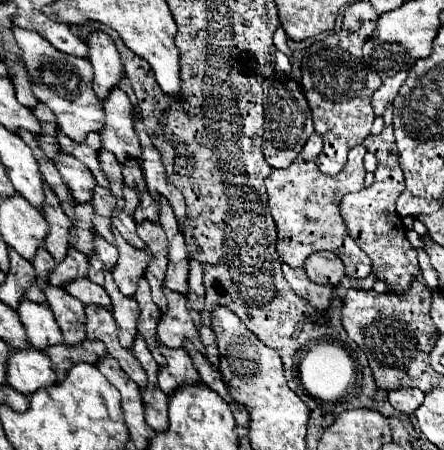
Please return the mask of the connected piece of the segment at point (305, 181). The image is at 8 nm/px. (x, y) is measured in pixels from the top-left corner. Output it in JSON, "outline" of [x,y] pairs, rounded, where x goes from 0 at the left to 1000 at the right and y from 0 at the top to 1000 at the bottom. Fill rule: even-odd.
{"outline":[[[714,296],[696,304],[682,336],[646,376],[615,376],[610,389],[597,398],[601,433],[606,433],[606,464],[610,478],[637,518],[637,531],[624,536],[624,558],[633,576],[655,593],[678,593],[682,580],[709,558],[745,558],[777,584],[777,607],[791,620],[818,620],[836,611],[836,580],[809,553],[804,536],[782,518],[782,500],[764,473],[764,447],[773,433],[818,420],[822,371],[818,371],[818,322],[800,322],[786,336],[786,353],[764,389],[732,389],[709,367],[709,353],[727,327],[727,313]]]}

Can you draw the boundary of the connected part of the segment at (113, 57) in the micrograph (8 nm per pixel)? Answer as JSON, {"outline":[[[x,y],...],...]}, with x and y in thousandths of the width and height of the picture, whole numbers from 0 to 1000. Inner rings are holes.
{"outline":[[[209,69],[196,82],[196,131],[209,144],[209,202],[223,220],[241,216],[245,198],[259,193],[277,162],[277,140],[250,82],[232,69]]]}

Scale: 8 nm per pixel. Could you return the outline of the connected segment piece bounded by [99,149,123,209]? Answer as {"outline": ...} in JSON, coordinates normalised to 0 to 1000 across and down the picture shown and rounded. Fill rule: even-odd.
{"outline":[[[227,331],[223,336],[223,367],[245,402],[245,420],[250,429],[264,438],[264,460],[277,464],[277,429],[273,429],[273,416],[277,416],[277,389],[273,389],[273,376],[268,376],[268,358],[259,353],[255,340]]]}

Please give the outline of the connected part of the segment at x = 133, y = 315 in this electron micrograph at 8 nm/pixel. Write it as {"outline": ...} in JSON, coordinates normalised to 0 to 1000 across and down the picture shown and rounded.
{"outline":[[[232,598],[236,611],[236,647],[245,651],[250,669],[255,669],[255,704],[264,718],[264,749],[268,762],[282,776],[295,776],[300,767],[300,749],[309,744],[309,704],[313,704],[313,682],[309,669],[300,660],[277,660],[277,651],[268,651],[268,642],[259,642],[255,616],[245,598]]]}

